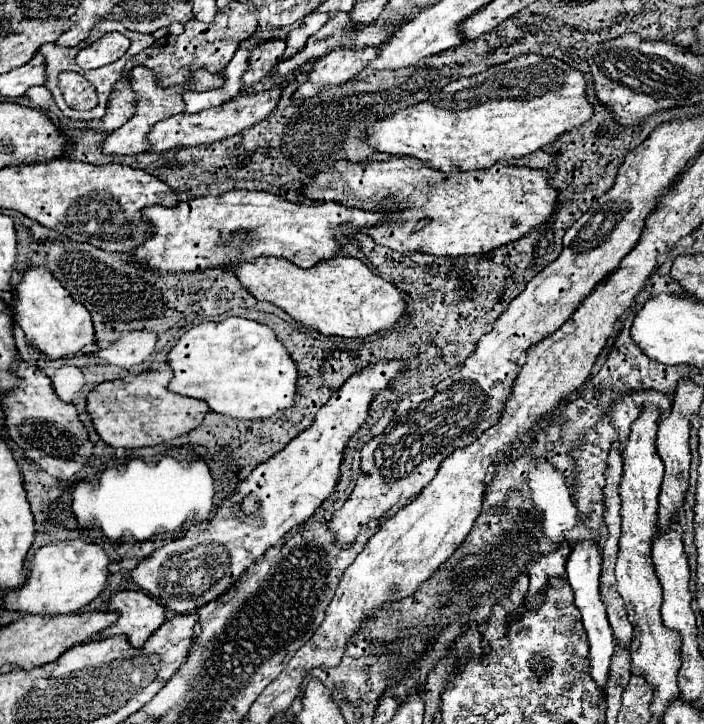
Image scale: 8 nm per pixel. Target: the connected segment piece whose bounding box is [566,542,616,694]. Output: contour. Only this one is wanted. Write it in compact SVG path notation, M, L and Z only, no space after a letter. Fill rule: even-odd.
M582 542L576 544L572 548L572 554L566 562L566 580L574 590L576 596L576 606L582 614L582 624L584 630L588 634L588 642L590 642L590 676L592 680L598 684L598 690L604 694L606 688L606 680L610 676L610 664L612 664L612 656L614 656L614 636L612 636L612 628L608 624L608 616L606 616L606 604L602 602L600 596L600 564L602 564L602 550L592 542Z

